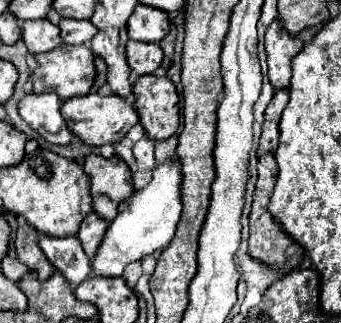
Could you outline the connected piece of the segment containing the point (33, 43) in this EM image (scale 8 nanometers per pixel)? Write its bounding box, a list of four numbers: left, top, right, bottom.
[22,20,62,54]

